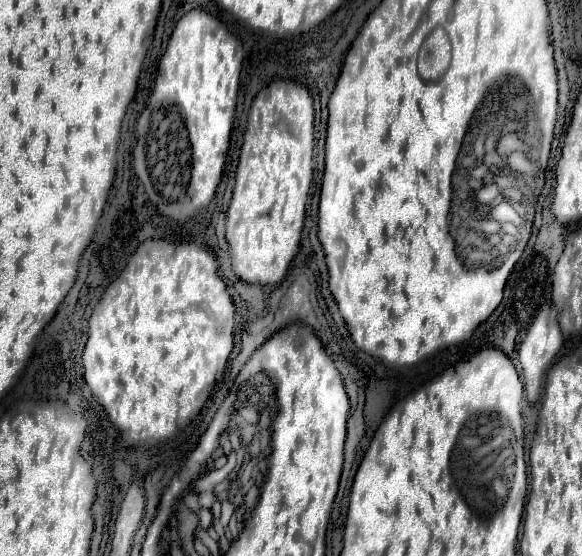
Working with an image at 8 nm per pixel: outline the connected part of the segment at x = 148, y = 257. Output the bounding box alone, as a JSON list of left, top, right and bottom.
[83,240,235,448]

